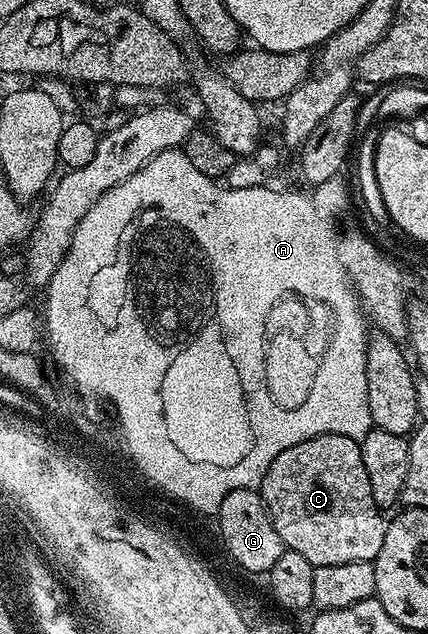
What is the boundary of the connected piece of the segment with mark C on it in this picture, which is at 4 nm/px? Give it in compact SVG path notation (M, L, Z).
M323 434L286 448L270 464L258 493L285 547L306 556L312 566L375 563L382 548L386 518L380 515L382 508L374 504L357 439Z

